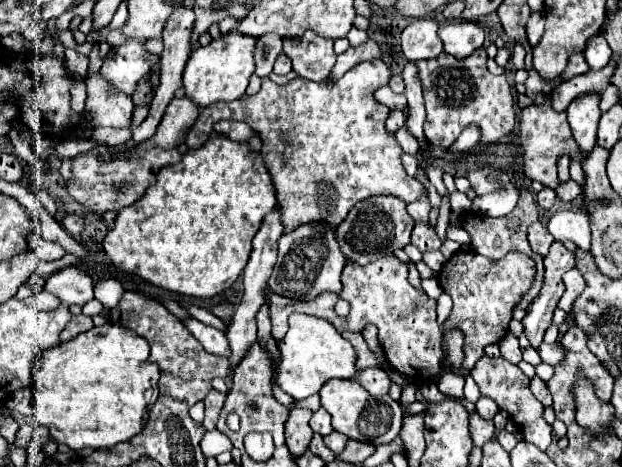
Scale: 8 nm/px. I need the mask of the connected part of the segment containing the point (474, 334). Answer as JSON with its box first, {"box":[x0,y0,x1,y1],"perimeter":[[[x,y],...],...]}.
{"box":[437,250,535,374],"perimeter":[[[459,250],[443,264],[437,280],[443,292],[453,298],[453,310],[443,328],[459,328],[463,334],[463,364],[457,374],[469,374],[475,362],[485,354],[485,346],[497,344],[507,334],[511,312],[519,298],[531,288],[533,274],[535,262],[517,250],[509,252],[501,260],[489,260],[473,250]]]}

